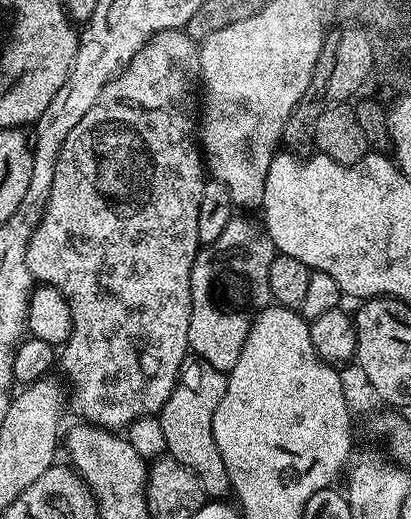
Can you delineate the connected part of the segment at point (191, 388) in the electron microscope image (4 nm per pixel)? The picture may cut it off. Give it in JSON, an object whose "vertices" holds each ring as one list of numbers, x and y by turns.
{"vertices":[[189,355,182,362,180,374,176,377,176,384,164,407,158,413,158,419,162,426,162,434,166,438,166,452,173,460,177,460,182,466,186,466,198,478,205,497,224,498,232,492,230,474,226,470,226,462,222,462,222,454,214,442,214,410,218,410,218,402,222,402,222,394,226,394,228,378,210,362,206,362,200,356]]}

